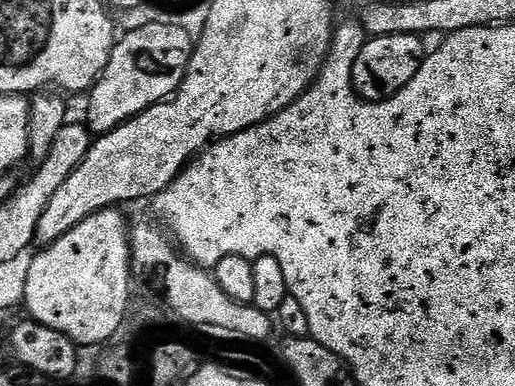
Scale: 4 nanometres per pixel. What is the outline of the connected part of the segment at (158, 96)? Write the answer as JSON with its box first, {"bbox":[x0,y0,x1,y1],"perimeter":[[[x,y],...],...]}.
{"bbox":[85,22,195,136],"perimeter":[[[146,22],[135,30],[130,30],[126,35],[115,41],[110,49],[110,59],[99,76],[98,81],[90,87],[88,97],[90,103],[86,106],[85,125],[90,127],[91,135],[101,136],[112,132],[116,127],[123,126],[128,119],[142,114],[149,106],[164,102],[174,97],[186,79],[186,69],[190,57],[194,55],[195,39],[182,26],[173,26],[170,22]]]}

